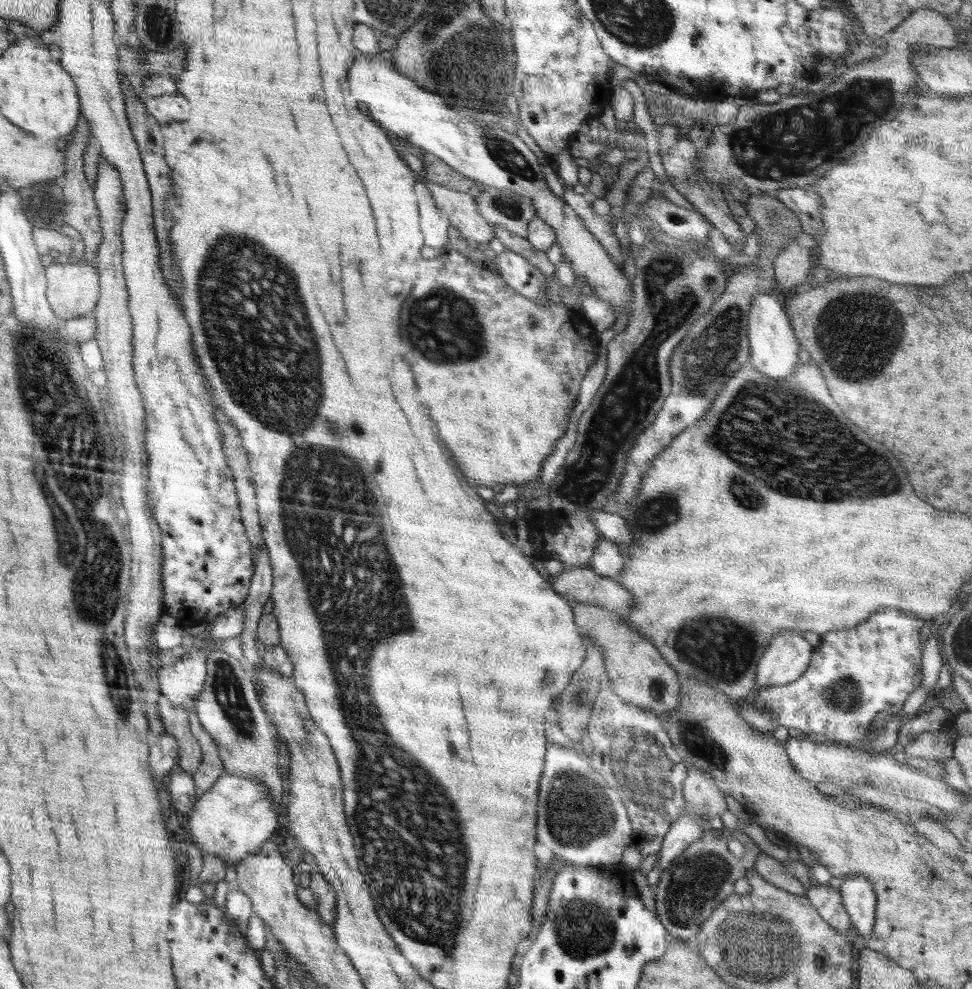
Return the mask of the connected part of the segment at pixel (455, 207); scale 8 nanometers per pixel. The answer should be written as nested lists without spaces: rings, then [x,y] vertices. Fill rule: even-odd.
[[[430,181],[426,182],[426,187],[430,189],[435,205],[448,217],[449,224],[455,227],[464,239],[489,243],[495,238],[495,234],[478,214],[475,199],[469,194]]]

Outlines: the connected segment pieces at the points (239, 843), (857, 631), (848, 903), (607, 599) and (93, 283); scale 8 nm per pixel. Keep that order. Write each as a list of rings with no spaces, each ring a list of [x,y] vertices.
[[[223,773],[208,792],[197,798],[193,810],[188,814],[189,822],[188,819],[183,821],[182,827],[194,838],[202,858],[206,853],[214,853],[226,863],[226,867],[230,865],[236,868],[240,859],[258,853],[266,840],[278,837],[278,816],[281,814],[270,795],[270,789],[257,778]]]
[[[886,607],[881,611],[876,611],[874,615],[862,621],[862,623],[854,625],[854,628],[827,632],[821,635],[822,640],[820,640],[820,644],[814,647],[810,664],[804,671],[804,674],[788,684],[760,687],[757,702],[774,715],[777,724],[787,728],[793,727],[800,731],[800,735],[807,736],[808,733],[822,734],[827,737],[827,743],[836,742],[837,744],[852,744],[855,740],[862,740],[866,736],[866,728],[872,723],[877,714],[882,711],[888,711],[892,716],[901,714],[910,693],[918,690],[918,687],[922,687],[922,651],[924,650],[924,641],[920,635],[920,630],[927,623],[927,620],[918,618],[916,615],[904,614],[898,608]]]
[[[848,876],[844,878],[839,892],[842,904],[850,915],[852,927],[858,930],[858,946],[871,936],[875,923],[876,891],[866,877]]]
[[[590,566],[572,567],[564,569],[558,575],[550,575],[550,585],[568,603],[592,604],[594,606],[600,606],[604,610],[621,614],[630,613],[630,609],[634,607],[634,598],[632,598],[632,594],[624,586],[612,577],[596,574],[595,569],[592,569]]]
[[[53,263],[45,268],[47,292],[45,296],[59,321],[65,322],[77,317],[84,320],[88,314],[94,314],[94,307],[99,304],[99,273],[92,265]]]

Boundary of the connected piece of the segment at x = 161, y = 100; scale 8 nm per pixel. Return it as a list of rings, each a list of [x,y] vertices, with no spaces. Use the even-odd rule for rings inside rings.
[[[168,94],[158,98],[144,98],[144,106],[150,116],[154,116],[160,125],[173,120],[186,120],[190,114],[188,102],[180,94]]]

